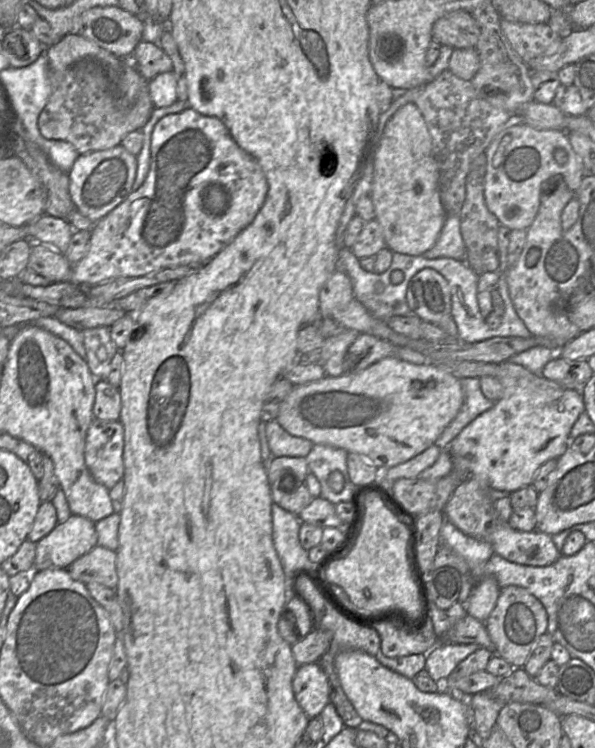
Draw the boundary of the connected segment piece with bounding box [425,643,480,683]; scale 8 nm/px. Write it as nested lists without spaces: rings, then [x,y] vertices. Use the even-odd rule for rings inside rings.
[[[475,643],[437,644],[426,654],[425,670],[434,681],[444,683],[456,666],[479,647]]]

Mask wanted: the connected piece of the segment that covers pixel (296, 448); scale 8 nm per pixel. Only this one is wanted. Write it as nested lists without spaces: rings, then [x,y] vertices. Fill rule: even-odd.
[[[277,419],[266,423],[266,435],[273,457],[306,458],[315,445],[310,440],[289,434]]]

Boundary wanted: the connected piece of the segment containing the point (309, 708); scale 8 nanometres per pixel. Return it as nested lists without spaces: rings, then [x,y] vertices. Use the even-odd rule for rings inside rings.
[[[314,663],[297,667],[292,689],[297,703],[309,719],[319,716],[330,702],[326,673]]]

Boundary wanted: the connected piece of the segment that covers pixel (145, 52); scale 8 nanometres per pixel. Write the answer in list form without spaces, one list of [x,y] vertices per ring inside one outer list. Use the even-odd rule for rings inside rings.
[[[140,41],[131,60],[142,77],[150,81],[159,74],[171,72],[173,64],[159,44]]]

